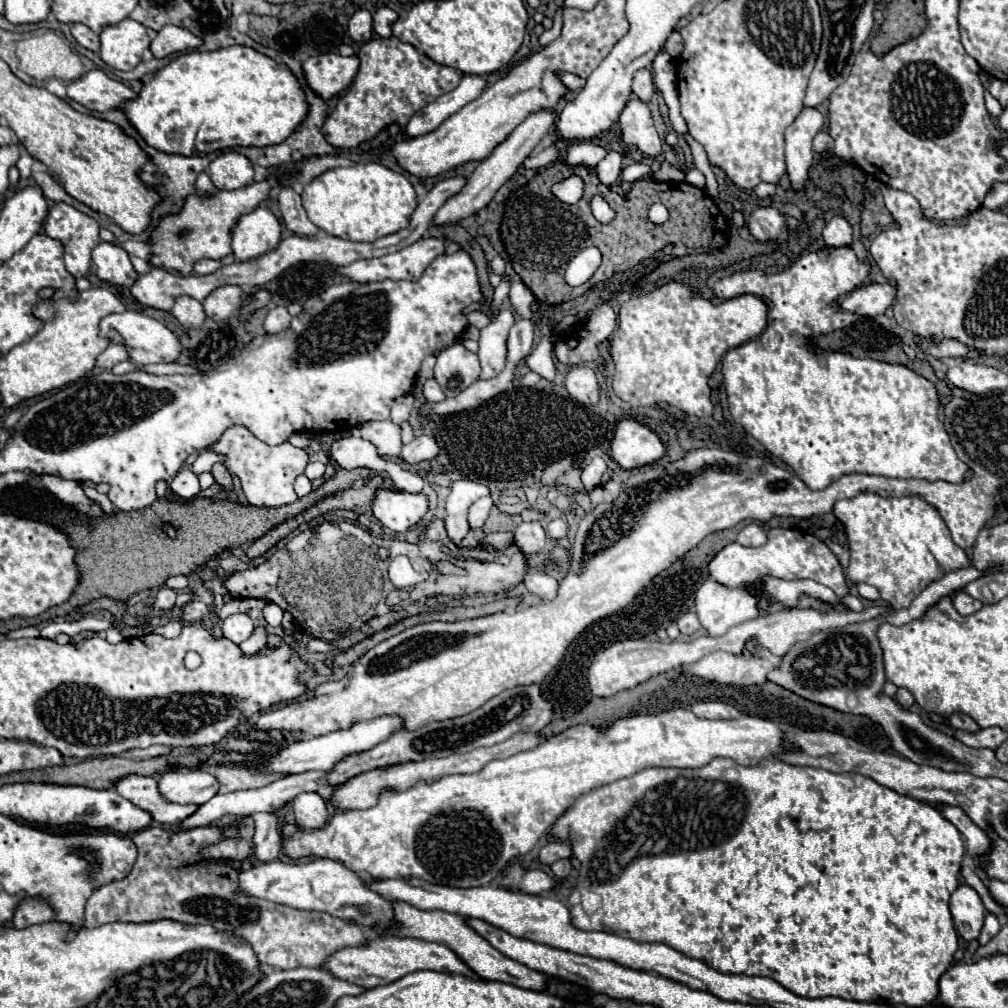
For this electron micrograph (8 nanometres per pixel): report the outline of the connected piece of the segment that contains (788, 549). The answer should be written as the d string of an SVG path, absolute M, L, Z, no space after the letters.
M769 529L767 531L767 543L763 547L751 549L743 547L739 543L731 543L725 549L721 549L713 561L709 563L711 577L725 585L725 587L757 587L757 583L769 575L777 579L815 579L817 583L823 583L825 587L831 587L835 595L849 595L849 587L845 583L843 569L839 565L837 555L817 537L803 535L793 529Z

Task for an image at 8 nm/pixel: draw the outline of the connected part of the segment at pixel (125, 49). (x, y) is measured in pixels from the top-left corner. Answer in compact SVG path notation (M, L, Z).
M131 17L101 31L99 55L113 69L131 71L141 61L145 49L149 49L147 29Z

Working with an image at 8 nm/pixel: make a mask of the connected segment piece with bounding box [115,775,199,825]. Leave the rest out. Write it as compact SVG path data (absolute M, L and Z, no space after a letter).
M127 775L115 785L115 791L137 807L143 807L143 811L147 811L157 823L163 825L179 825L183 819L187 819L187 815L193 815L199 809L197 805L167 803L167 799L159 795L155 777Z

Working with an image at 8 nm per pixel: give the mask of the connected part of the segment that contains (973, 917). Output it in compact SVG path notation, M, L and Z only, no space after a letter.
M961 883L953 891L949 907L951 907L951 915L953 915L957 933L965 941L977 939L981 933L981 927L983 927L985 907L983 907L979 895L975 893L975 889L971 889L967 883Z

